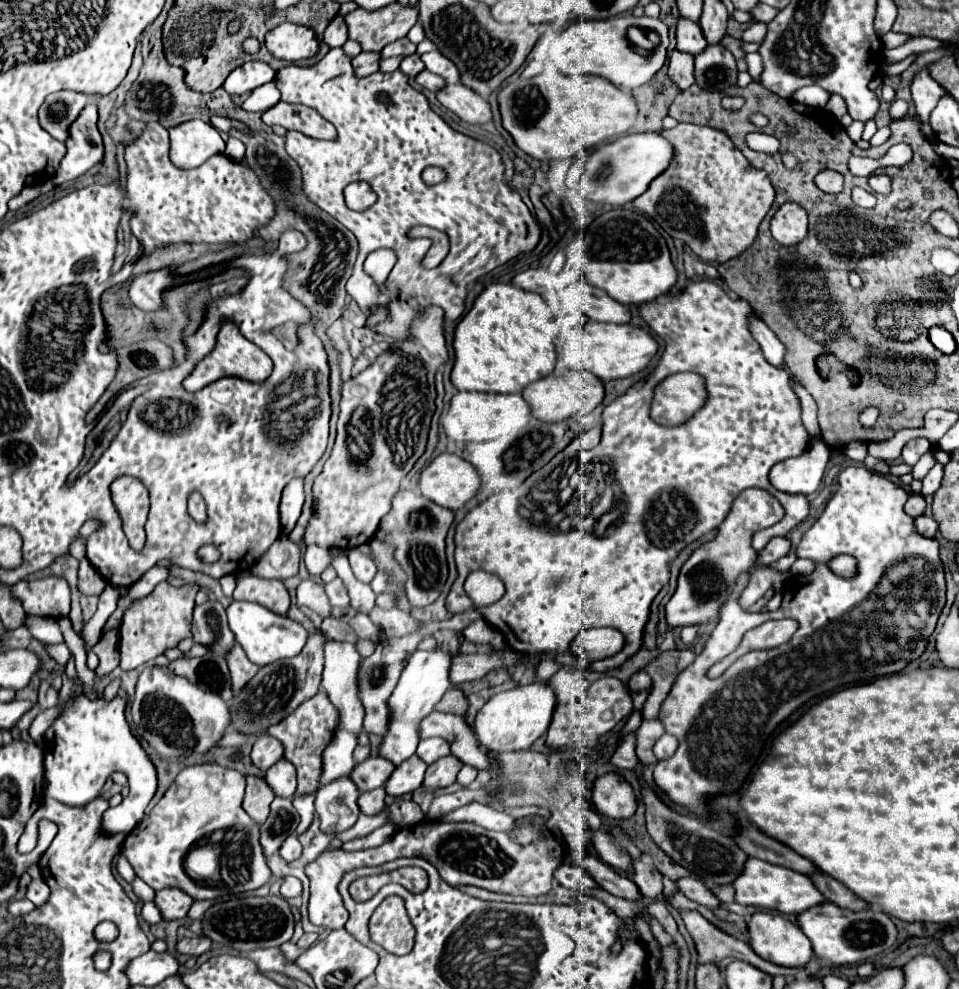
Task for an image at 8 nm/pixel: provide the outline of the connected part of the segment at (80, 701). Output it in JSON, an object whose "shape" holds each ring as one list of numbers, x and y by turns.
{"shape":[[84,695,76,697,76,703,68,705,66,711,56,719,56,723,44,735,44,795,52,797,64,805,86,805,98,797,104,781,114,771,122,771,128,777,130,793,118,805,104,813,104,831,110,833,130,833,136,823,140,823,144,809,156,793,156,769,148,755,140,747,138,739,132,737,128,721,124,717,126,701,116,697,106,703,102,697,90,701]]}

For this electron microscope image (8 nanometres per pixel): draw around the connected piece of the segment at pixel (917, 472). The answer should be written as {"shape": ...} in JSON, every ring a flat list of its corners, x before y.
{"shape":[[928,451,928,453,922,455,922,459,914,465,914,469,912,469,912,477,922,481,922,479,926,477,926,473,928,473,932,467,934,467,934,457,932,457,932,453]]}

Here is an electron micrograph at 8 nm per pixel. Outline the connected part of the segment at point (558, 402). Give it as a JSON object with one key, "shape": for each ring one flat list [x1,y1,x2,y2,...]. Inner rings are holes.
{"shape":[[560,369,560,371,546,375,544,379,538,379,536,383,530,383,522,391,522,397,530,403,534,419,540,419,544,423,556,423,556,421,564,421,572,417,574,413,586,415,594,411,604,399,604,383,590,371]]}

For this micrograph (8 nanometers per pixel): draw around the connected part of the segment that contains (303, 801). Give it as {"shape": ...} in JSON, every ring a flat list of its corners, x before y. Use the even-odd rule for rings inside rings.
{"shape":[[304,795,304,797,294,799,292,803,294,803,296,811,298,811,300,817,302,817,302,821,300,821,298,829,296,829,296,833,302,835,302,833,308,829,308,825,312,823,312,817,314,817,314,799,312,799,310,795]]}

